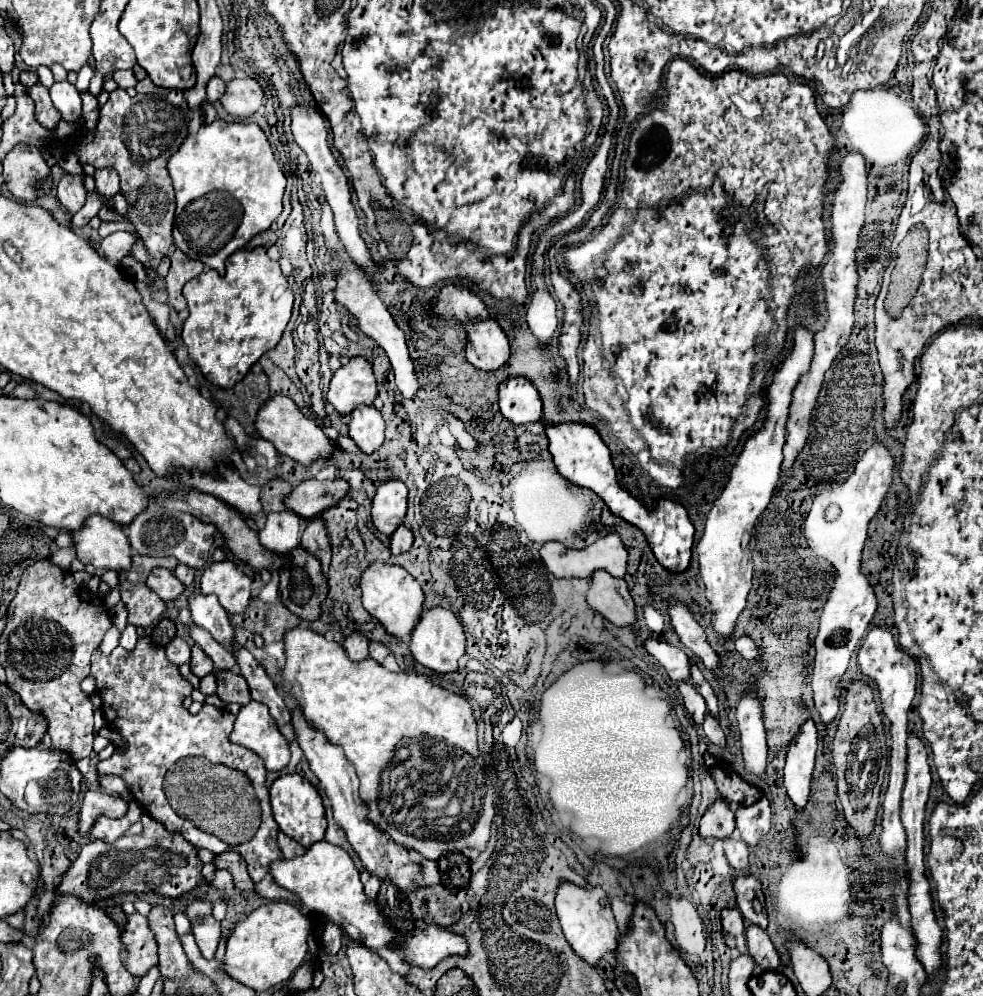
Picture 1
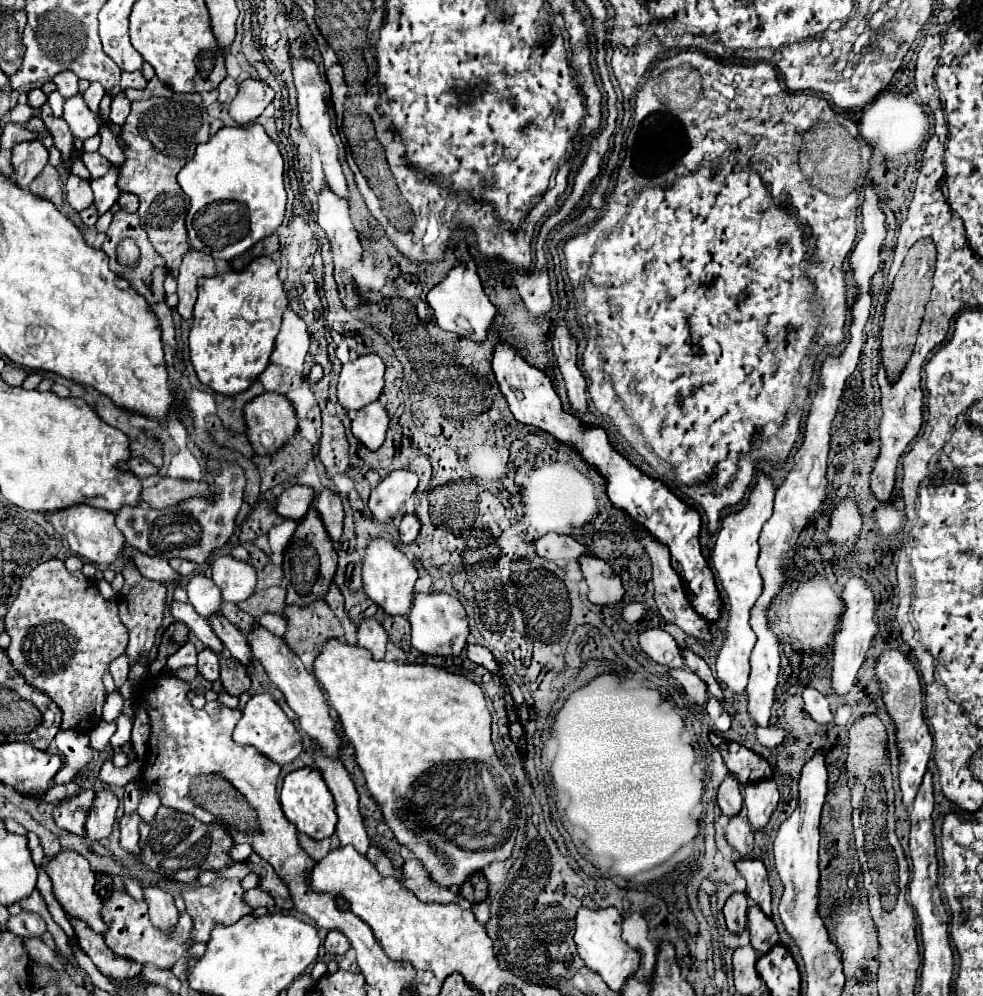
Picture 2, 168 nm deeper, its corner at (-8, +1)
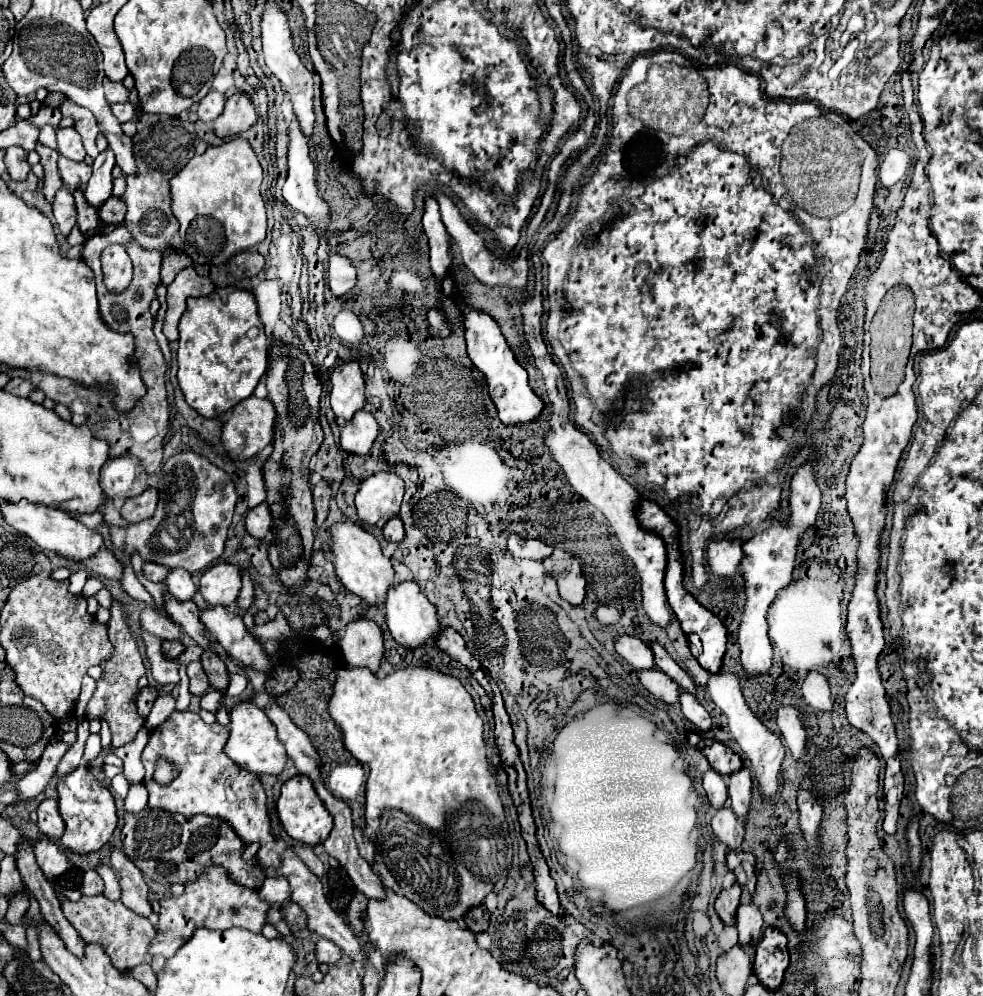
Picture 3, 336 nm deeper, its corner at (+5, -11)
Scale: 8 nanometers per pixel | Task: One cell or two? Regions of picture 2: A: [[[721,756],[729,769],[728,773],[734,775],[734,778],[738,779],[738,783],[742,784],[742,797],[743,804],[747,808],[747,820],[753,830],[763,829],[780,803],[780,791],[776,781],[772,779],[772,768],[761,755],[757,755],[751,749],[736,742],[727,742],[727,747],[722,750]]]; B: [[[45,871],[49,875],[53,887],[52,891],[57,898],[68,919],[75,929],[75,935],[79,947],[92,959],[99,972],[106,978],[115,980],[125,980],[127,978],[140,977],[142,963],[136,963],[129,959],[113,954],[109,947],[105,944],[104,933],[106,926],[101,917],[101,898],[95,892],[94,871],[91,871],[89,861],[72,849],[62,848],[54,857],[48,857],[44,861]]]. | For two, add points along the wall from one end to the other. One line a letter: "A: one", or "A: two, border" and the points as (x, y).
A: two, border (771, 778), (764, 777), (758, 781), (742, 784)
B: two, border (68, 917), (80, 918), (94, 931), (103, 934)

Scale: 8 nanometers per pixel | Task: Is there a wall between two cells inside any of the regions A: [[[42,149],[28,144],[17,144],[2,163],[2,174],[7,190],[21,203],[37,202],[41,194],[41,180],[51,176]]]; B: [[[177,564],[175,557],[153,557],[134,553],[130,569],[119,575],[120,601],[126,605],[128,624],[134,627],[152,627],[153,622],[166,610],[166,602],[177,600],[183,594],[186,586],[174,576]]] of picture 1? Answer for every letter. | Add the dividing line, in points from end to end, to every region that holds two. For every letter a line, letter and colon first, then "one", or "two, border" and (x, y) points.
A: one
B: two, border (173, 571), (164, 567), (158, 567), (153, 569), (147, 576), (147, 584), (165, 602)

